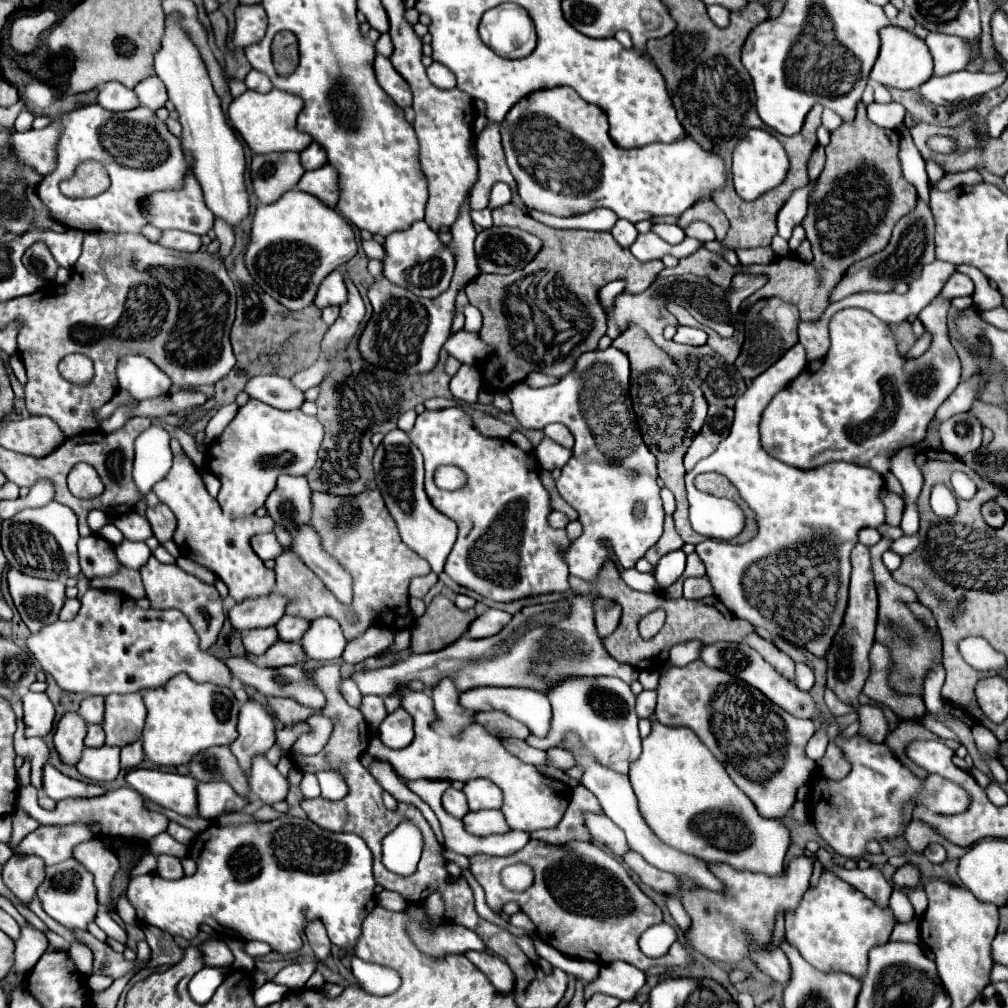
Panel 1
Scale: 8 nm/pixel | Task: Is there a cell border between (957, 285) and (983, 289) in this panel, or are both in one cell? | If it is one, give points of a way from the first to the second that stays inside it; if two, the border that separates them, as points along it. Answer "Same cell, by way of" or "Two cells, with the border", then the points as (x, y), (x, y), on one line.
Two cells, with the border (957, 271), (959, 273), (965, 274), (966, 276), (969, 276), (974, 281), (975, 291), (972, 296)

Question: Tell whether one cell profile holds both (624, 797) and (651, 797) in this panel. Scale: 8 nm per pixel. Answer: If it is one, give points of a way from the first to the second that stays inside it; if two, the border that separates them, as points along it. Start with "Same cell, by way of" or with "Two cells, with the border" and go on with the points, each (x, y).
Two cells, with the border (629, 775), (632, 788), (639, 802), (641, 815), (649, 824), (649, 827), (656, 833), (656, 836), (668, 844), (669, 847), (701, 860)

